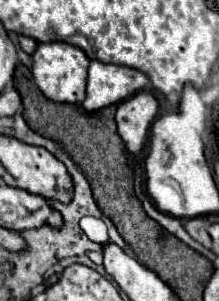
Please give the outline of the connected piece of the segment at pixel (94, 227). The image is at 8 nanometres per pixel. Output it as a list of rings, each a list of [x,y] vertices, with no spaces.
[[[83,217],[79,221],[81,229],[85,231],[85,235],[91,239],[91,241],[97,241],[97,243],[109,243],[109,237],[107,237],[107,227],[101,219],[97,217]]]

